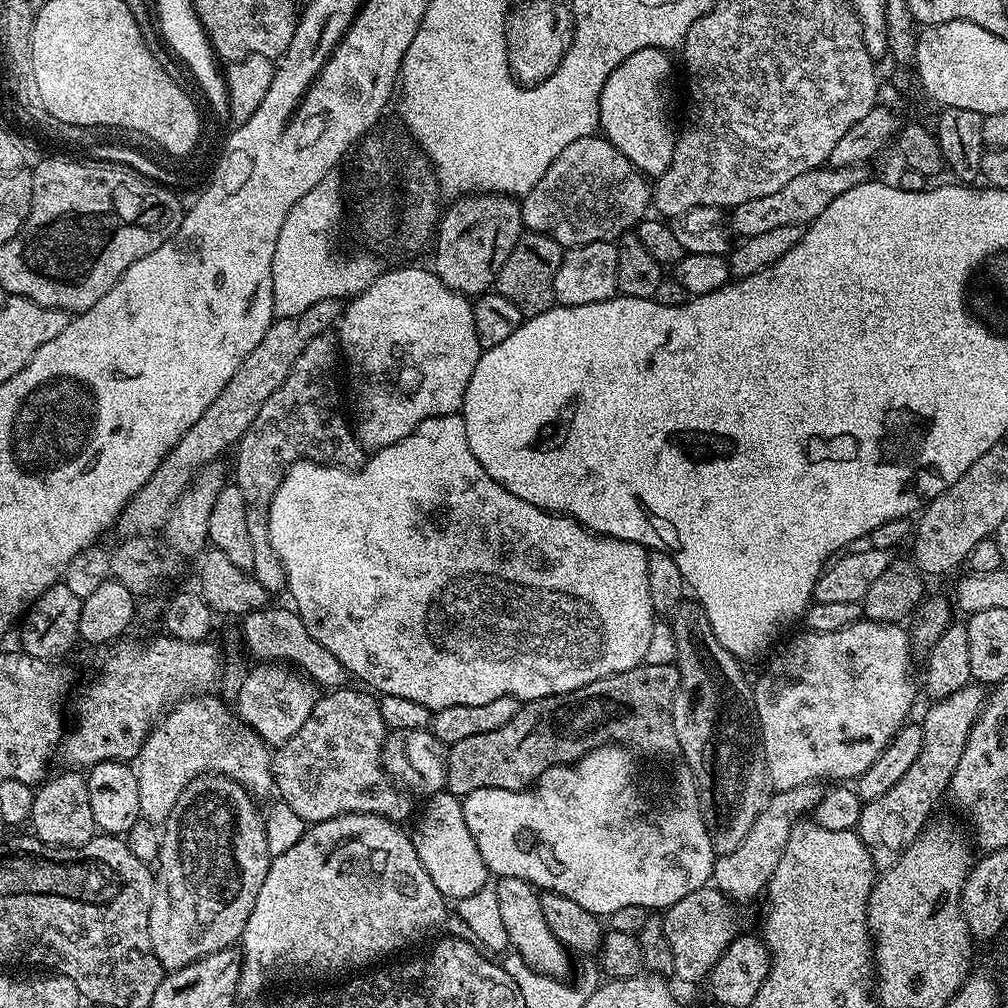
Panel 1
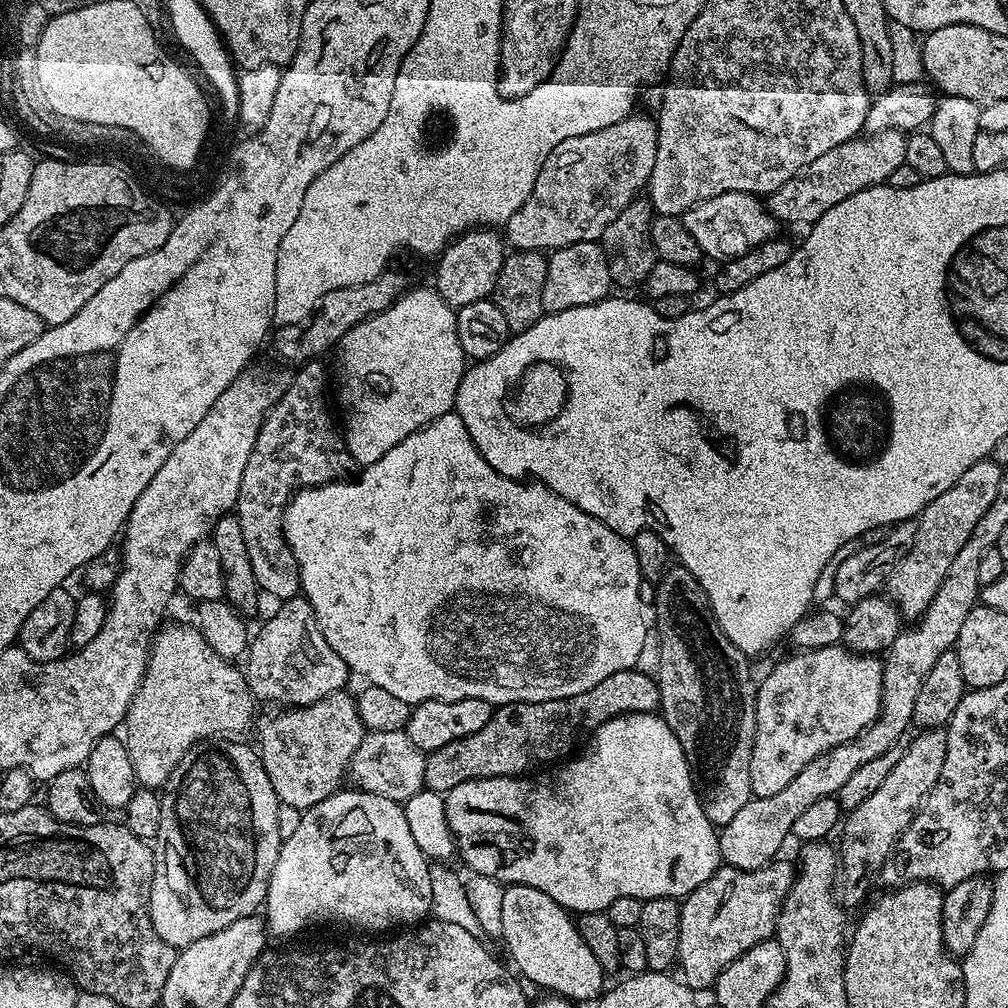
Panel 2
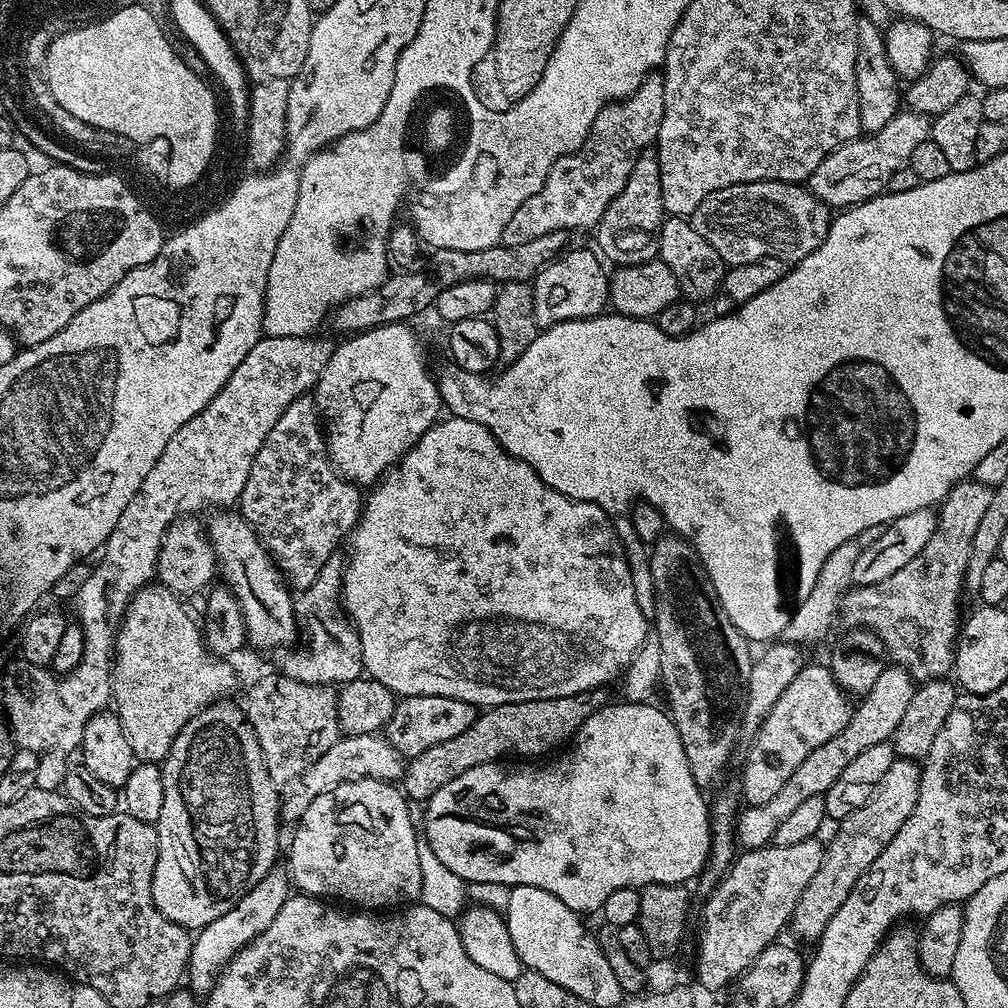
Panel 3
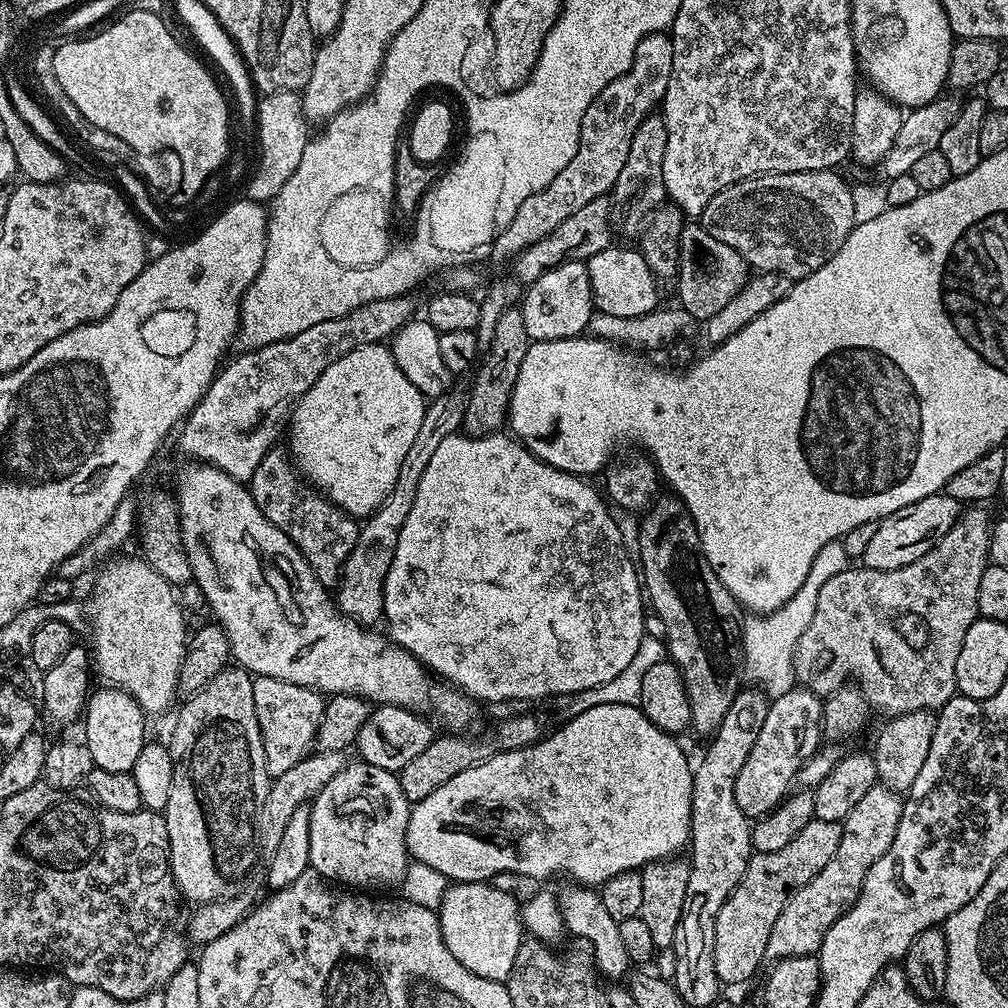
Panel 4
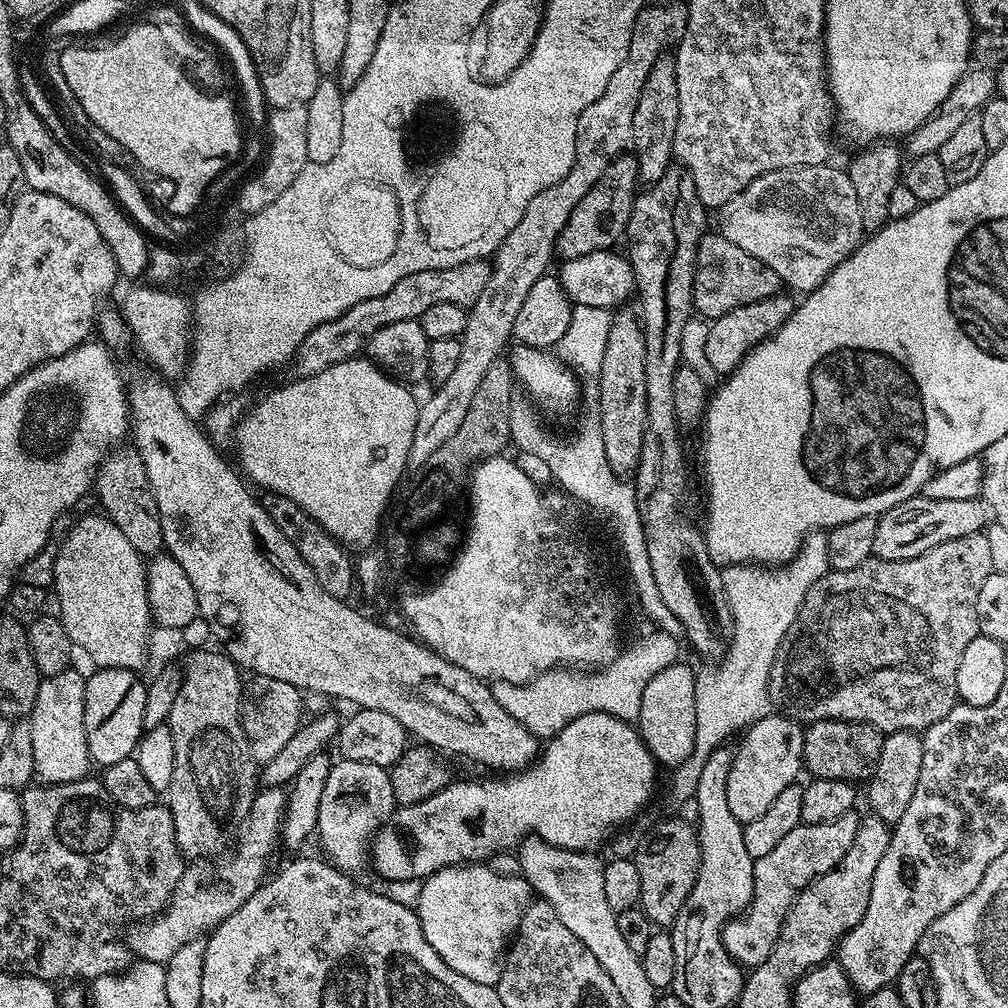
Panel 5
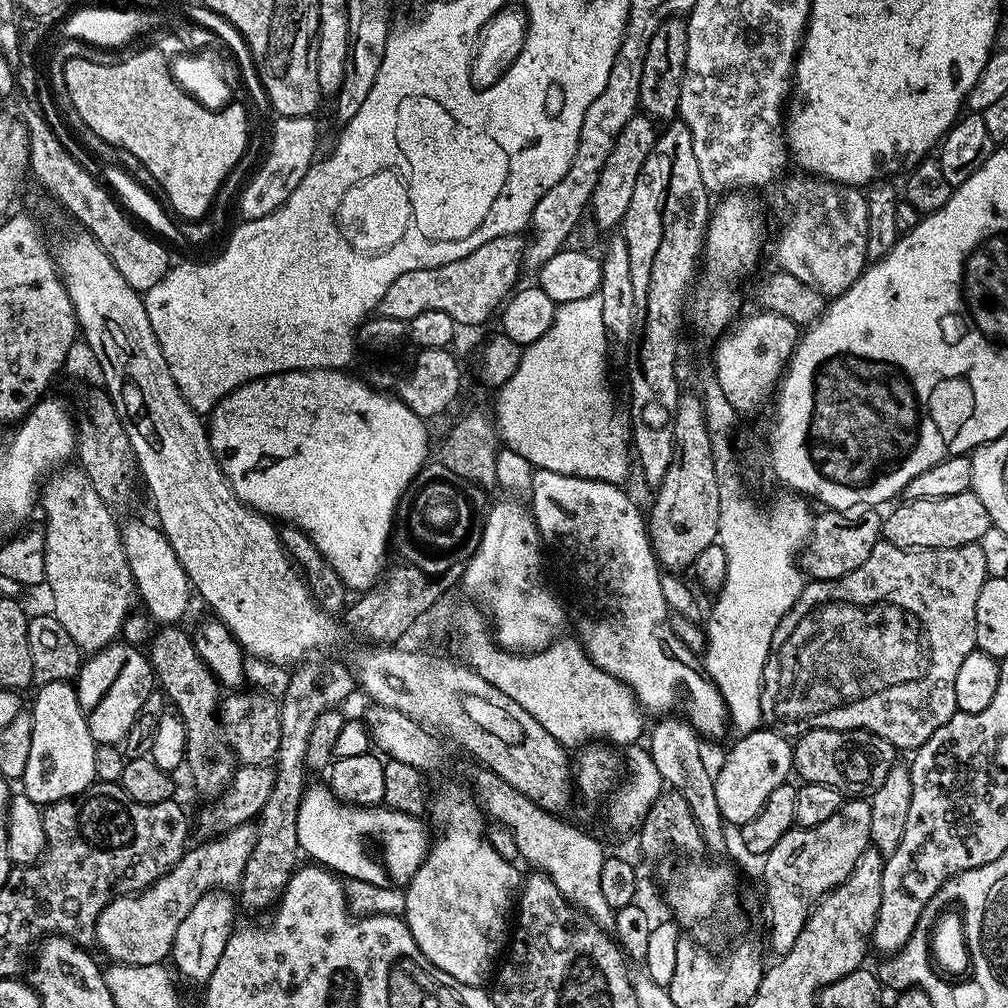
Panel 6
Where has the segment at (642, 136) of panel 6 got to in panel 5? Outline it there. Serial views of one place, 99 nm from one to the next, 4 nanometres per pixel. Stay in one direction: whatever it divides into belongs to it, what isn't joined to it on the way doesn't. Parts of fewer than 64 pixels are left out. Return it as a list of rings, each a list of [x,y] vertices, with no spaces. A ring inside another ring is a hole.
[[[631,154],[616,156],[610,162],[610,166],[606,166],[602,178],[598,178],[598,182],[590,186],[586,198],[582,198],[582,202],[574,206],[566,226],[562,226],[556,239],[555,255],[561,261],[566,261],[582,258],[582,254],[594,254],[615,249],[616,243],[619,240],[621,243],[622,237],[628,231],[630,214],[638,195],[636,184],[638,185],[639,177],[638,162],[635,156]]]

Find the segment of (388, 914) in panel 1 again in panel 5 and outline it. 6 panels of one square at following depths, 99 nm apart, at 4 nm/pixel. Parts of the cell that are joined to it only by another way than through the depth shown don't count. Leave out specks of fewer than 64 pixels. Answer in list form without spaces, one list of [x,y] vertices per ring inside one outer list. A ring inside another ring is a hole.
[[[340,758],[332,765],[326,790],[322,790],[322,806],[318,806],[316,832],[324,847],[323,855],[341,872],[356,874],[363,864],[369,863],[373,836],[398,807],[388,774],[389,769],[370,762]]]

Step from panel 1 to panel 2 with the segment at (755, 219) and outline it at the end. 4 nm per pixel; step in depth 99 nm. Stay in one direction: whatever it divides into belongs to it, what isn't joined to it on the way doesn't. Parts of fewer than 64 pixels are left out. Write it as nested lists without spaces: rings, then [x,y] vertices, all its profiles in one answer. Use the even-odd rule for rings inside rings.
[[[886,130],[873,136],[864,134],[854,140],[834,146],[822,158],[814,158],[790,182],[786,182],[776,192],[767,197],[768,211],[781,225],[804,224],[811,226],[830,206],[838,206],[846,198],[858,194],[867,188],[876,188],[888,181],[890,174],[905,164],[906,142],[908,136],[898,130]]]

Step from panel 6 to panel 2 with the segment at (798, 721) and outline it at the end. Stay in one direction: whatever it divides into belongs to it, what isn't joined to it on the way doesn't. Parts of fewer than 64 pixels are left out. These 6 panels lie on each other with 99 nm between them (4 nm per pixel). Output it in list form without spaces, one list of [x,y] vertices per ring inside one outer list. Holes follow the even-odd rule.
[[[991,458],[974,462],[974,466],[970,466],[970,470],[966,470],[966,474],[962,474],[962,478],[958,478],[958,482],[954,482],[946,494],[938,494],[938,498],[934,498],[934,502],[924,508],[922,526],[917,527],[912,547],[896,563],[892,575],[886,581],[887,595],[905,621],[919,620],[920,615],[930,606],[958,550],[966,546],[966,538],[970,538],[970,533],[986,514],[990,502],[994,502],[998,494],[998,482],[1002,482],[1004,471]]]

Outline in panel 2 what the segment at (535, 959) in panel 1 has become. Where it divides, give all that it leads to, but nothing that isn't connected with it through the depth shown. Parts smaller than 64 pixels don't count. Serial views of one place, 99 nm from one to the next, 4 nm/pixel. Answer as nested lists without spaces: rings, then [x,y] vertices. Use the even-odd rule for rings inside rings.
[[[510,884],[505,887],[502,894],[502,943],[508,947],[509,958],[516,963],[515,971],[529,985],[544,988],[540,990],[545,993],[573,1002],[592,1002],[605,991],[606,973],[583,941],[577,921],[567,908],[554,902],[550,894],[534,890],[534,886]]]

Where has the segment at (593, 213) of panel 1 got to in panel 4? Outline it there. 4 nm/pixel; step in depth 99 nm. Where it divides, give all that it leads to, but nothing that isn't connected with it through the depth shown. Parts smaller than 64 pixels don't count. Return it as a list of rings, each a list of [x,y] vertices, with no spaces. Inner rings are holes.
[[[650,32],[642,38],[642,42],[638,42],[638,46],[634,50],[632,68],[626,70],[626,74],[614,78],[614,82],[610,82],[610,86],[606,86],[606,90],[602,90],[602,94],[598,94],[598,98],[594,98],[594,102],[590,102],[590,106],[586,106],[586,114],[582,114],[580,145],[574,158],[566,165],[566,170],[562,170],[562,174],[558,174],[558,178],[554,178],[554,182],[550,182],[550,186],[546,186],[546,190],[542,190],[538,194],[530,194],[530,198],[526,198],[526,202],[522,202],[522,206],[518,206],[518,214],[514,214],[514,218],[510,218],[510,226],[506,226],[506,230],[498,232],[492,242],[490,252],[493,257],[496,255],[504,262],[511,261],[513,256],[526,250],[526,246],[534,246],[534,242],[546,238],[546,234],[550,234],[550,230],[554,230],[554,226],[558,226],[563,220],[570,218],[570,214],[574,214],[574,210],[582,210],[582,206],[586,206],[586,202],[594,202],[594,198],[608,196],[611,193],[614,182],[618,182],[618,174],[622,174],[622,166],[626,166],[626,157],[630,154],[630,142],[634,139],[634,130],[638,130],[638,126],[646,117],[653,115],[664,103],[664,95],[670,86],[673,66],[674,50],[672,49],[671,35],[664,32]]]

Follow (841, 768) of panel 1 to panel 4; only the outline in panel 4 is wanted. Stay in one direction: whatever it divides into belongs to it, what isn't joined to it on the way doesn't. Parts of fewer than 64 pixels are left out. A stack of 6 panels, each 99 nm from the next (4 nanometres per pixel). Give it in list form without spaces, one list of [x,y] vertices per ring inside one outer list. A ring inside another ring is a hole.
[[[803,686],[793,687],[792,691],[775,697],[768,705],[766,723],[754,742],[754,750],[750,750],[750,758],[746,758],[734,782],[734,802],[738,802],[738,810],[750,818],[759,818],[774,811],[799,777],[800,767],[821,744],[821,697]]]

